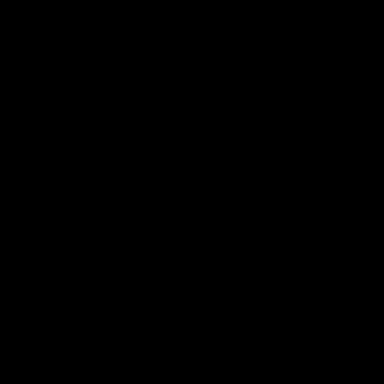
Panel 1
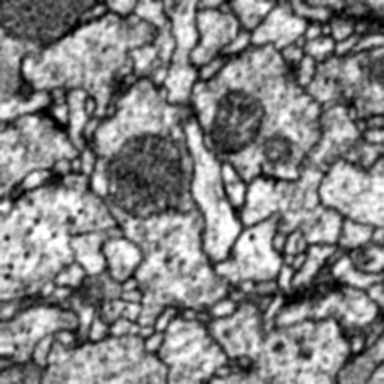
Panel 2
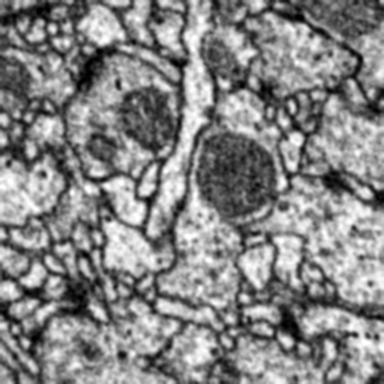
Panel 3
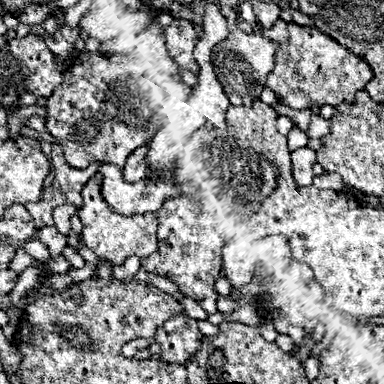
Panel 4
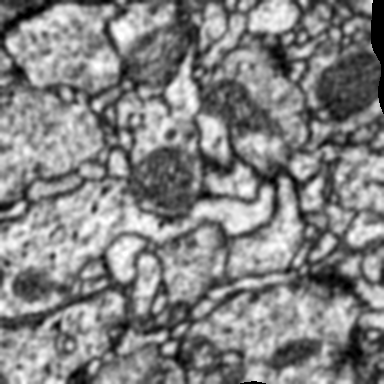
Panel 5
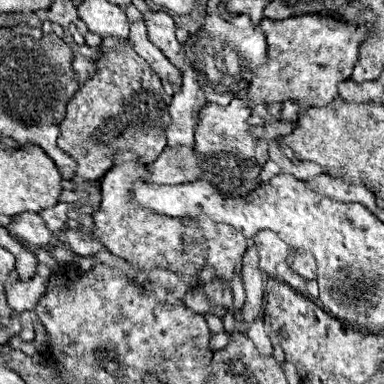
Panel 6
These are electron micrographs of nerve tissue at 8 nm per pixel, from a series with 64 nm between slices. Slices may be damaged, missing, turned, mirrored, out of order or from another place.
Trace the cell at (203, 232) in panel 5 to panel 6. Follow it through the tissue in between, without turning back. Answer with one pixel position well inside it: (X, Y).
(227, 246)

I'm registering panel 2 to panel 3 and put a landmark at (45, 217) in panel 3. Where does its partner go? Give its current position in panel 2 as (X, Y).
(338, 217)

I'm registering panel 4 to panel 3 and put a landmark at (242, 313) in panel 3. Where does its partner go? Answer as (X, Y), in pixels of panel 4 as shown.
(227, 301)

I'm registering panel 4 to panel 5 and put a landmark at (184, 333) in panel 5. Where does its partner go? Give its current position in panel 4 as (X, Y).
(191, 316)

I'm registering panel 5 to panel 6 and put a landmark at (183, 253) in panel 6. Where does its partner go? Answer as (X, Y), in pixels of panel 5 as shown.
(223, 271)

